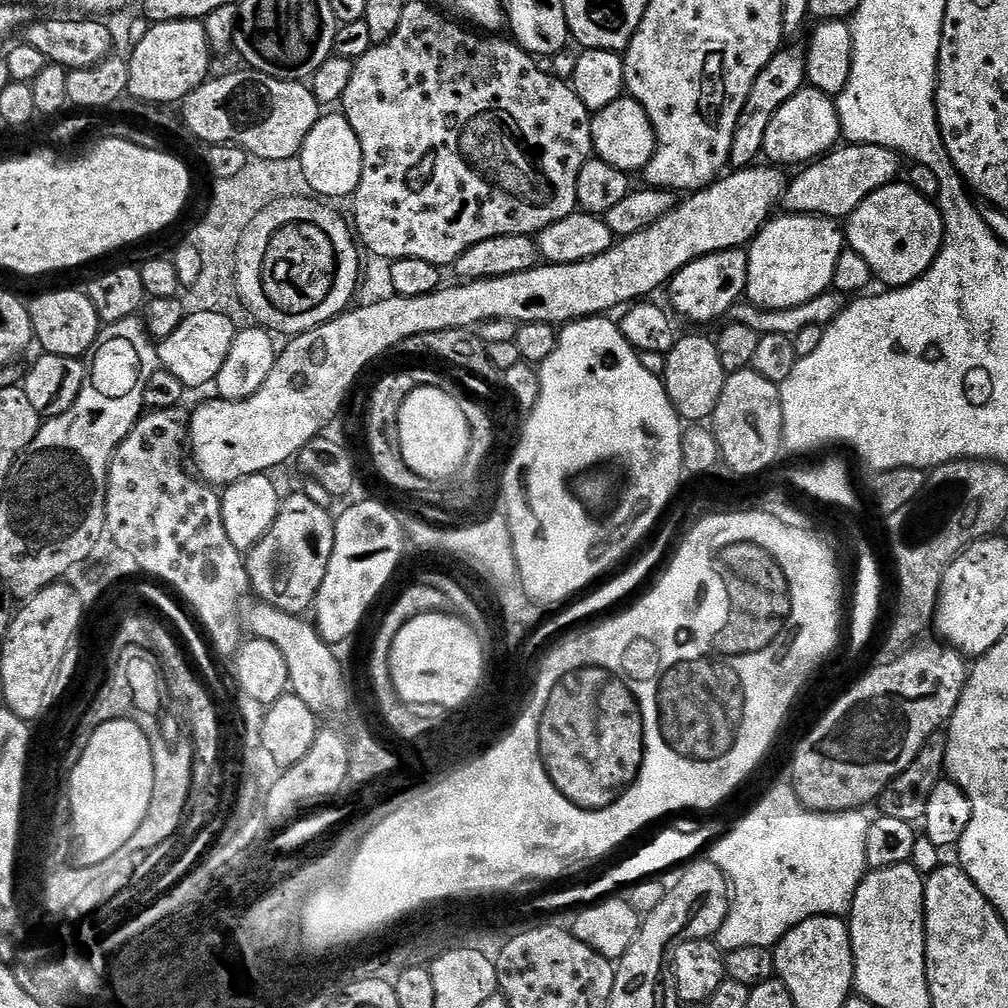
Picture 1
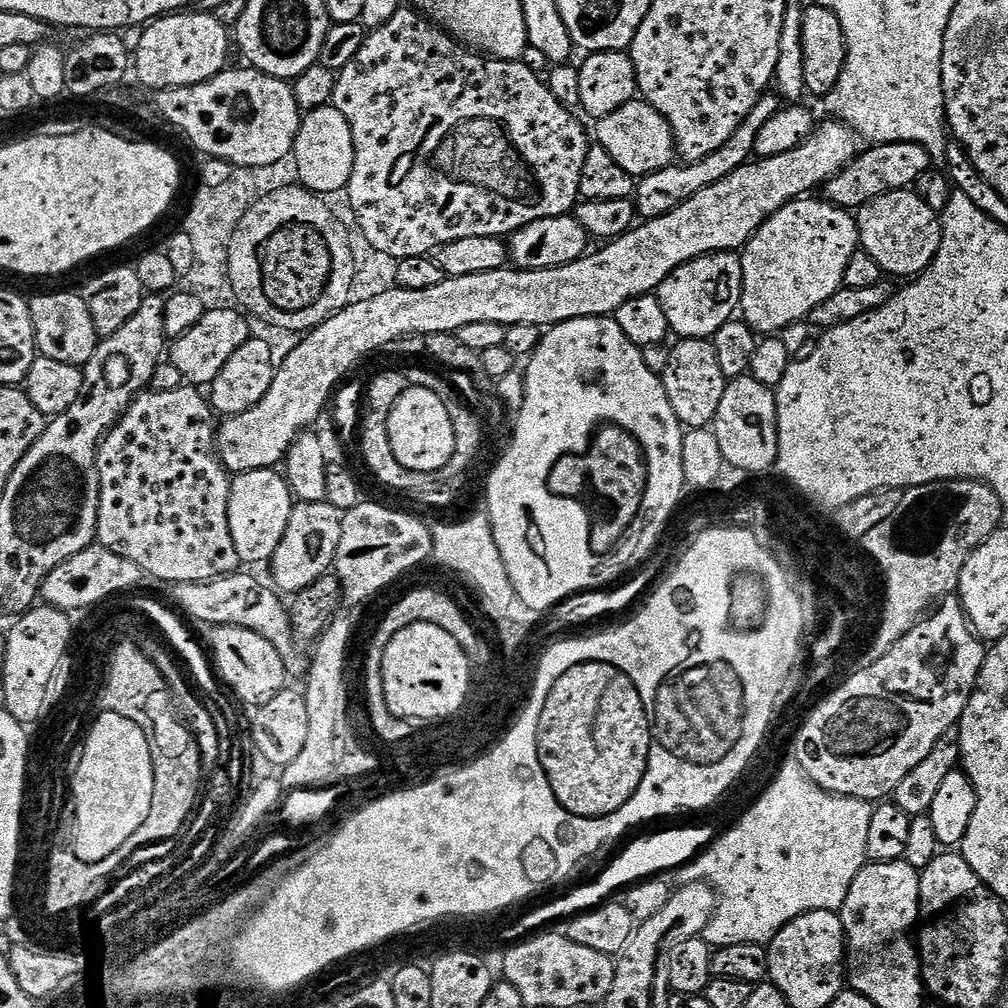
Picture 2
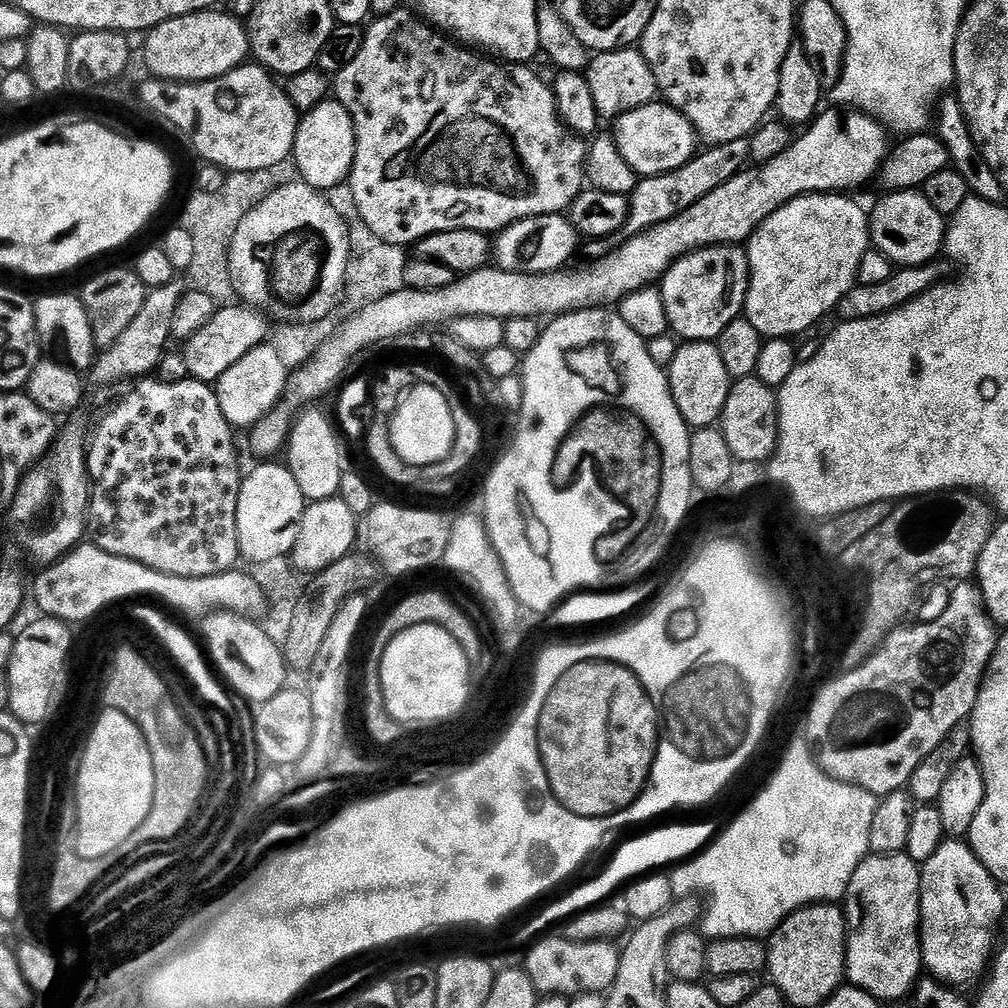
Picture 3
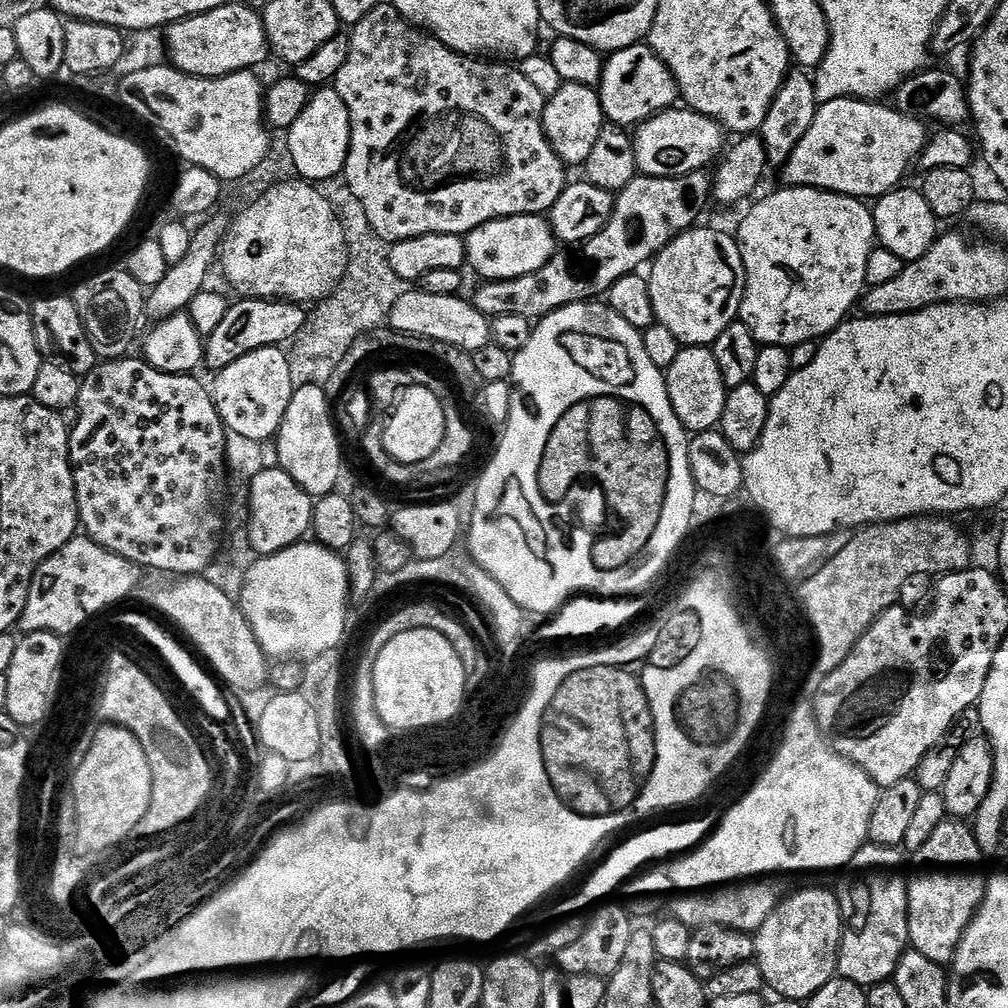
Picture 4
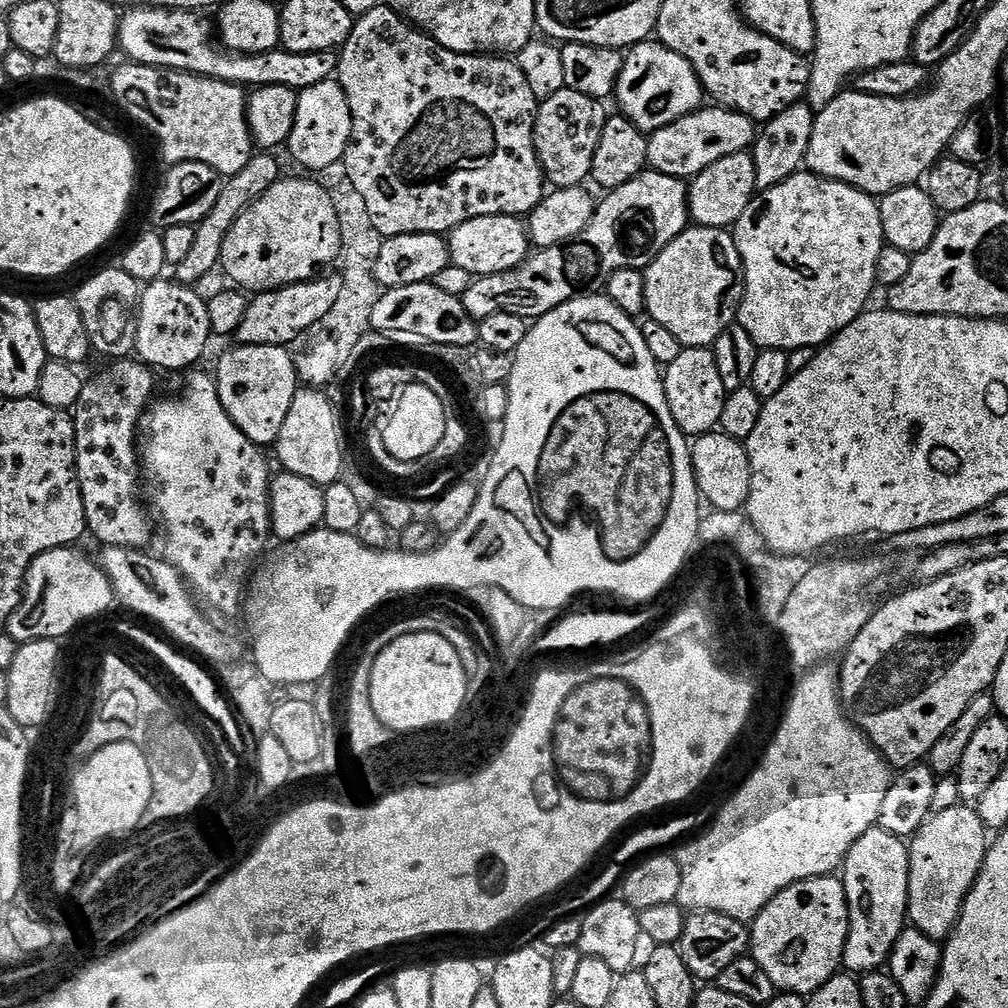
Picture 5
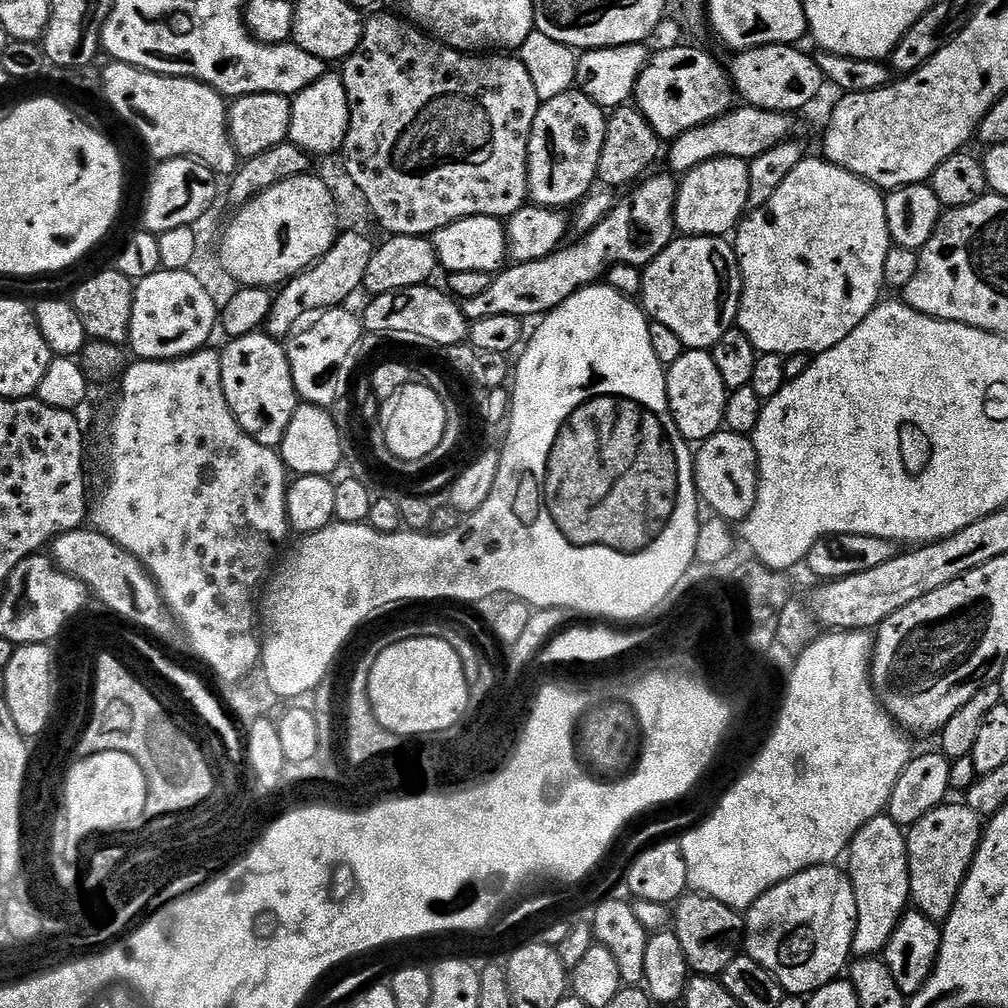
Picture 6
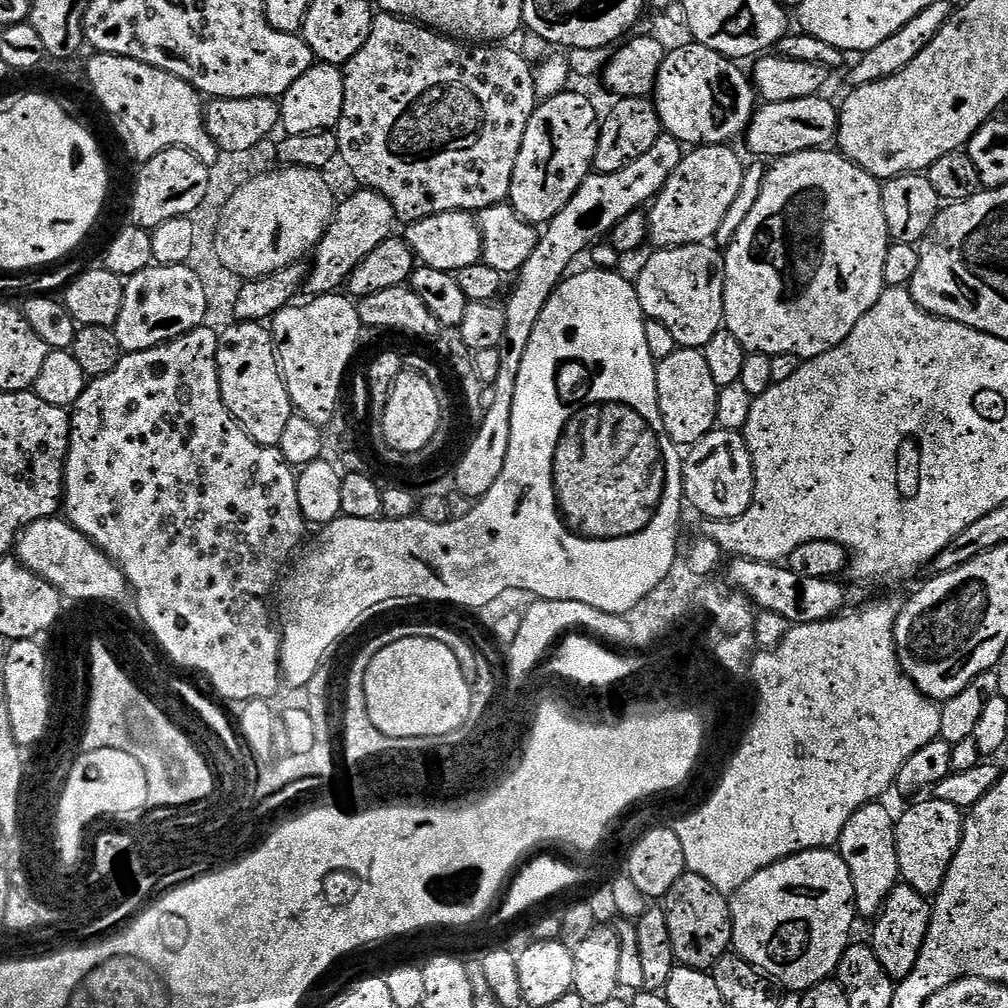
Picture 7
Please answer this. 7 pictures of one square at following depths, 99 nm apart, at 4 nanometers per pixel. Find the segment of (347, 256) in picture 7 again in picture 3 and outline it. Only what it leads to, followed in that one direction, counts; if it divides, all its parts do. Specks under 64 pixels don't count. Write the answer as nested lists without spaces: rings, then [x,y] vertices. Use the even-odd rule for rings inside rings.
[[[220,306],[216,313],[197,333],[190,337],[182,348],[182,355],[191,379],[215,382],[234,362],[246,358],[250,350],[265,343],[270,336],[269,321],[265,313],[251,306]]]

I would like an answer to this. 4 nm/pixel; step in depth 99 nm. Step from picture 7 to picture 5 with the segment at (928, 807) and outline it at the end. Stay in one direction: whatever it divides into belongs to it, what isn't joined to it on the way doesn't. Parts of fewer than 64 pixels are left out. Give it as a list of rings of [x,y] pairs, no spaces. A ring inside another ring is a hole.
[[[961,806],[933,812],[928,821],[917,830],[908,844],[908,861],[910,862],[910,882],[908,883],[908,920],[911,927],[926,934],[937,942],[947,941],[960,917],[962,906],[982,870],[982,862],[990,847],[990,832],[984,827],[982,818],[975,807]]]

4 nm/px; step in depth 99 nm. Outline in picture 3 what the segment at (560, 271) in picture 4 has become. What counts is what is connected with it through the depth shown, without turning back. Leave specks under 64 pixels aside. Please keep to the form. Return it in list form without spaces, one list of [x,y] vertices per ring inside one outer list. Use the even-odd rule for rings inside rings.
[[[727,144],[716,146],[720,152],[716,152],[716,156],[708,156],[708,164],[704,164],[704,160],[699,160],[695,155],[690,162],[686,162],[686,166],[673,167],[661,176],[643,177],[637,183],[629,199],[628,217],[624,222],[623,231],[628,236],[638,236],[670,218],[682,214],[682,210],[694,206],[694,202],[698,202],[698,198],[706,198],[706,194],[710,194],[710,190],[718,190],[718,186],[726,183],[724,172],[728,172],[728,168],[732,168],[732,164],[736,164],[736,148],[729,148]]]

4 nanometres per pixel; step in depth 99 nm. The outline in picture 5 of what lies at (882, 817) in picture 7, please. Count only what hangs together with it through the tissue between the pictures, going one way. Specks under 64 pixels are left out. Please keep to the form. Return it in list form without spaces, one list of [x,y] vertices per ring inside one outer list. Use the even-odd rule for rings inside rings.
[[[878,826],[866,830],[866,834],[850,846],[842,865],[842,879],[848,903],[848,937],[843,967],[852,974],[883,969],[892,957],[894,946],[904,933],[908,920],[908,844]]]

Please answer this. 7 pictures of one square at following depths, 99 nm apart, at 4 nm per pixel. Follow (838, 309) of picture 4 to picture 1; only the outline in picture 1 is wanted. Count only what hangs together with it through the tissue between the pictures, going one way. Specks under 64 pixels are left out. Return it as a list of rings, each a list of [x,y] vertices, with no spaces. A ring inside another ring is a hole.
[[[780,214],[780,217],[778,216],[769,219],[747,249],[746,300],[747,303],[766,310],[786,310],[790,306],[802,306],[802,302],[810,302],[810,298],[818,298],[818,294],[829,291],[832,288],[834,266],[838,266],[838,258],[846,251],[846,232],[837,221],[829,220],[826,216],[803,214]]]

